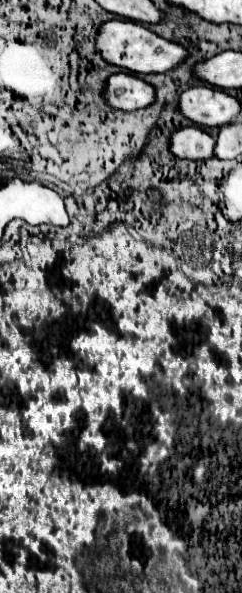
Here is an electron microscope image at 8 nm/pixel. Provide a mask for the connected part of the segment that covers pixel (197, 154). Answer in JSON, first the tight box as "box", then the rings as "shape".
{"box":[169,125,215,161],"shape":[[[189,125],[173,131],[173,135],[169,137],[169,151],[179,159],[203,161],[211,157],[213,143],[215,143],[213,135],[209,135],[197,125]]]}

